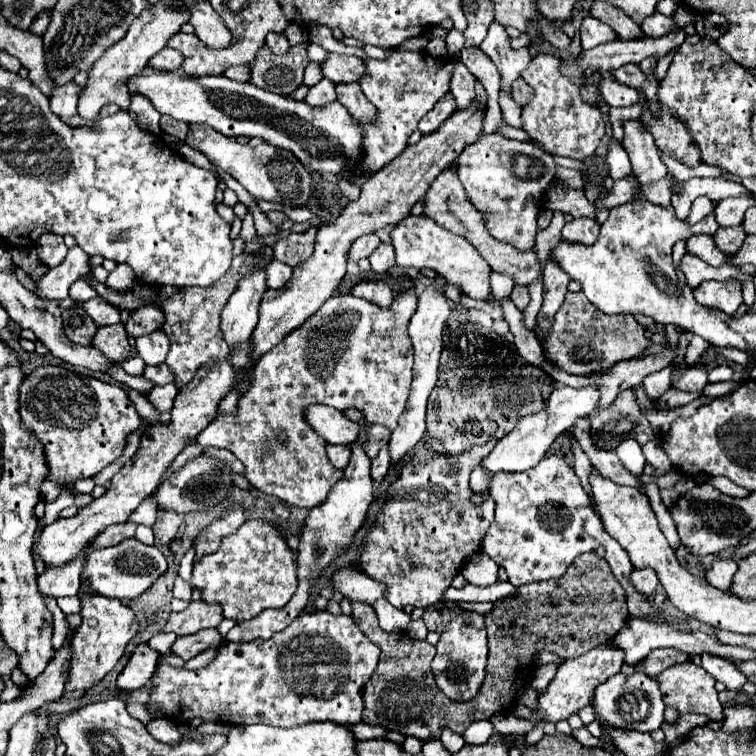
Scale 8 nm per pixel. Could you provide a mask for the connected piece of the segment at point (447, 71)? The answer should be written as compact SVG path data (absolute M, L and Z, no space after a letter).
M395 50L385 60L365 58L367 76L359 82L363 94L377 106L377 124L365 126L365 158L361 162L363 176L375 174L379 168L389 164L403 148L407 138L417 130L419 120L435 106L435 102L447 94L453 60L435 60L427 52L407 52Z

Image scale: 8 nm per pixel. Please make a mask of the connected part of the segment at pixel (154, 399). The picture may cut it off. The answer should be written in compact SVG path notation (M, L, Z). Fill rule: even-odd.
M175 384L153 386L153 390L151 390L151 394L149 394L149 402L151 402L159 412L169 412L171 406L173 406L175 396L177 396Z

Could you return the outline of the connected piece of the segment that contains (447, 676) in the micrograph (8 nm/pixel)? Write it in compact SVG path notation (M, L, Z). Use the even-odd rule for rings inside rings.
M463 610L457 618L453 618L445 626L437 642L437 654L431 662L431 668L433 668L439 690L443 690L445 696L457 702L471 700L485 678L485 662L487 662L485 616L473 610Z

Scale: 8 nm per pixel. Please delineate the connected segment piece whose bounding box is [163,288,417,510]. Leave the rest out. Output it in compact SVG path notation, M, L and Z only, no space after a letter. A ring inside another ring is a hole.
M413 288L395 296L391 310L379 308L351 294L335 294L329 300L325 300L323 306L309 320L303 322L303 326L295 328L295 332L289 332L285 340L281 340L271 352L267 352L267 356L263 356L255 364L253 384L249 392L239 398L237 416L217 416L197 436L197 444L185 446L185 450L177 456L171 468L163 474L163 480L167 480L167 476L177 472L187 460L201 456L203 448L215 446L215 448L231 450L243 462L245 478L261 492L267 492L293 506L307 508L307 510L323 504L323 500L327 500L329 490L335 486L337 480L341 480L343 472L331 466L325 454L325 446L327 446L325 440L317 438L311 426L307 426L307 422L303 420L305 406L319 402L342 411L354 407L363 410L365 420L371 420L371 424L381 424L389 430L395 430L395 424L401 412L405 410L405 402L411 386L413 346L407 334L407 324L415 312L415 304L417 304L417 296ZM279 428L287 432L285 444L281 444L275 438Z

